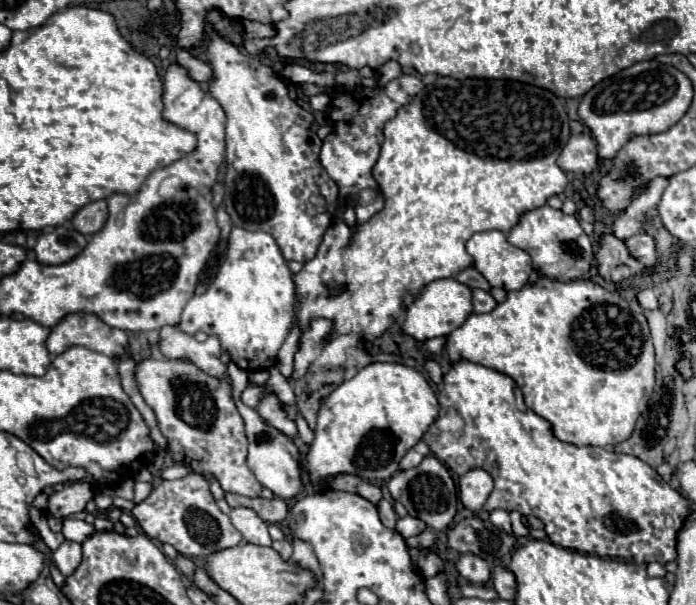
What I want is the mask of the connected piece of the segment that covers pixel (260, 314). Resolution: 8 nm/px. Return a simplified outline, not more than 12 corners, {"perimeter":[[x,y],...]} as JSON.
{"perimeter":[[234,227],[180,329],[266,369],[294,321],[270,233]]}

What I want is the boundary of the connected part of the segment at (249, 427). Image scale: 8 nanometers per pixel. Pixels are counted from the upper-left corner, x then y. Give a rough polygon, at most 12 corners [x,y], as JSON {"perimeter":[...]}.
{"perimeter":[[254,409],[246,423],[248,467],[276,497],[302,491],[300,453]]}

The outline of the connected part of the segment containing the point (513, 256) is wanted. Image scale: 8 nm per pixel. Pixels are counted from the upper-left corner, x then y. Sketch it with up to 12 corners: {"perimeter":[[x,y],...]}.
{"perimeter":[[502,231],[472,235],[466,251],[492,287],[520,289],[530,255]]}

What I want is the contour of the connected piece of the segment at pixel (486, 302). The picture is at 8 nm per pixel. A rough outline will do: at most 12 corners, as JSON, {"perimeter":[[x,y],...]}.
{"perimeter":[[472,289],[474,313],[488,313],[496,301],[488,291]]}

